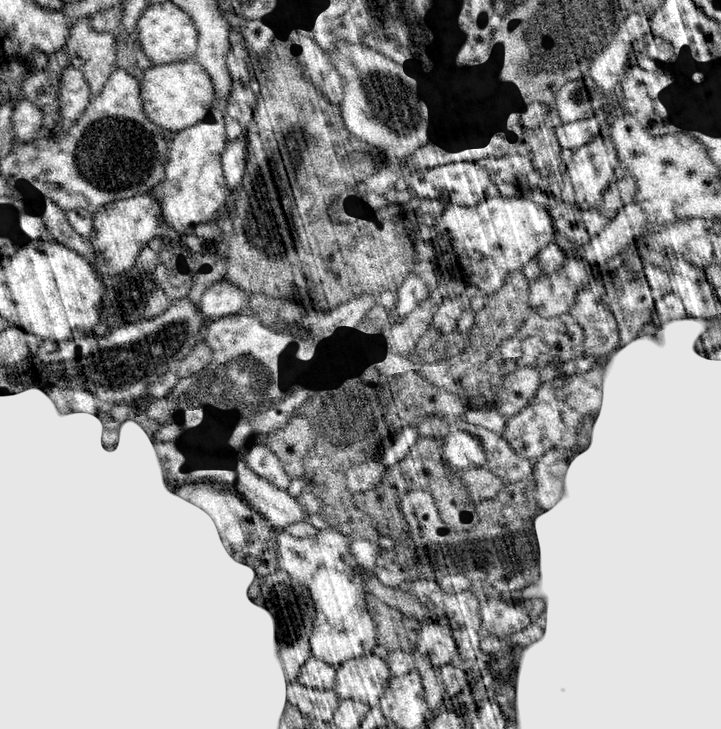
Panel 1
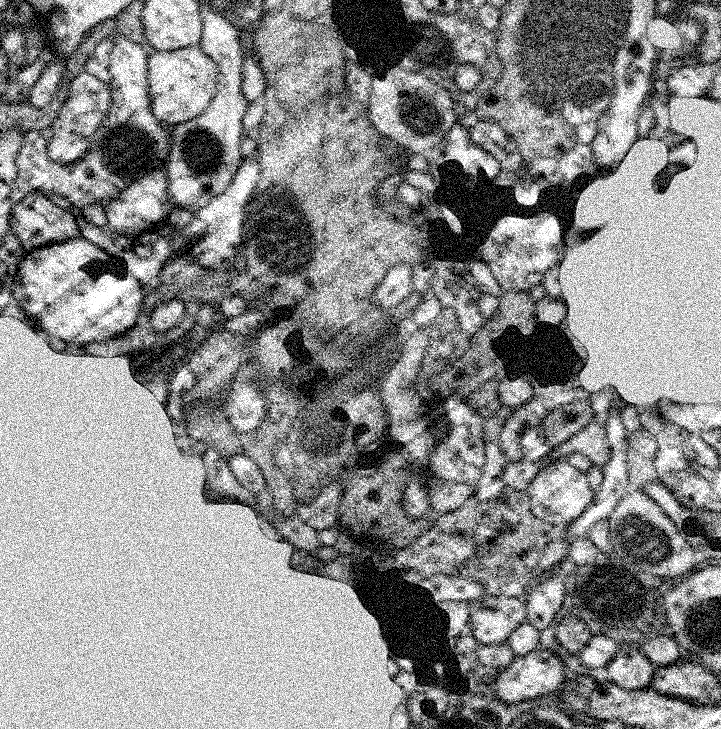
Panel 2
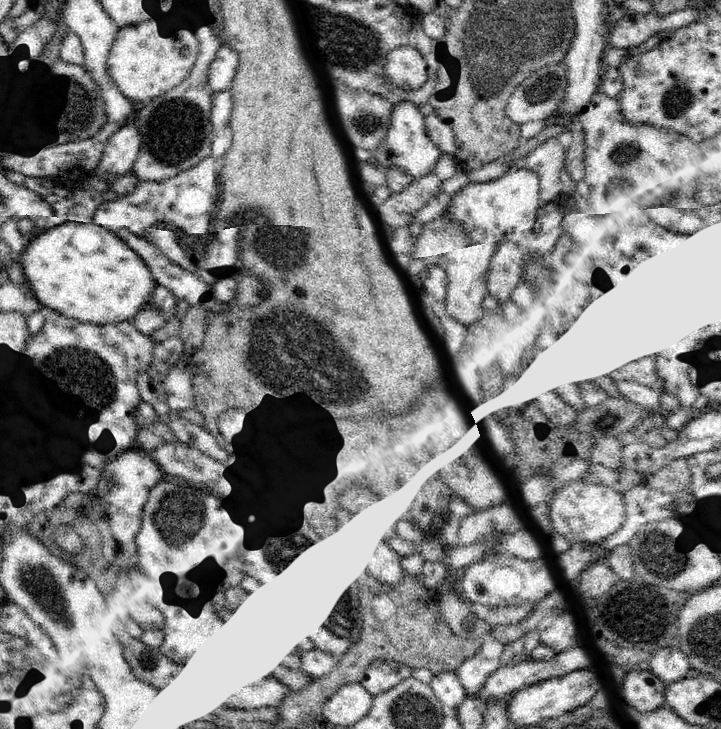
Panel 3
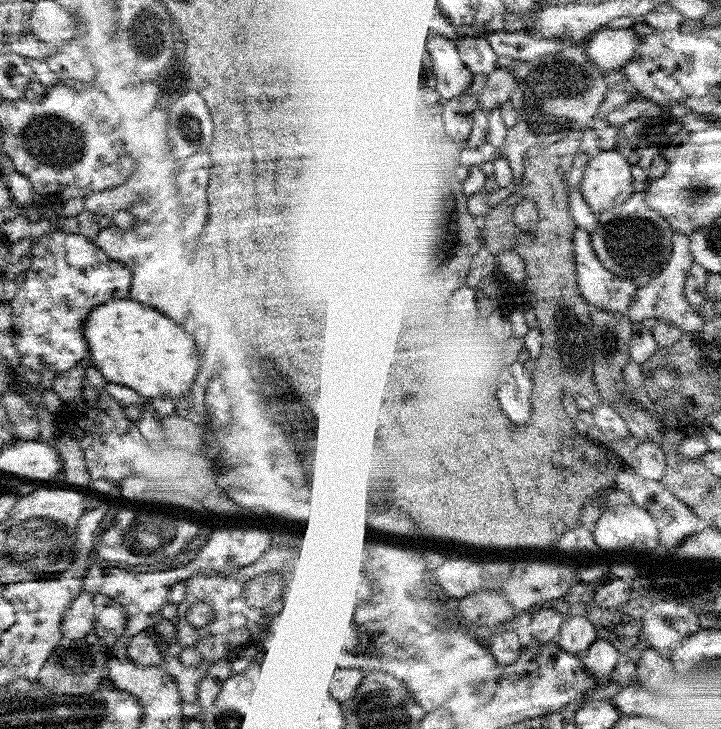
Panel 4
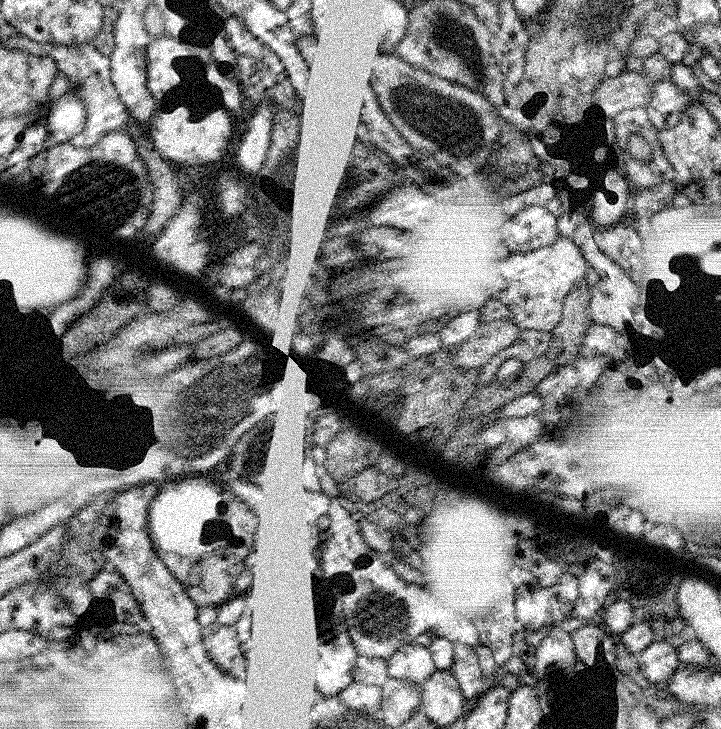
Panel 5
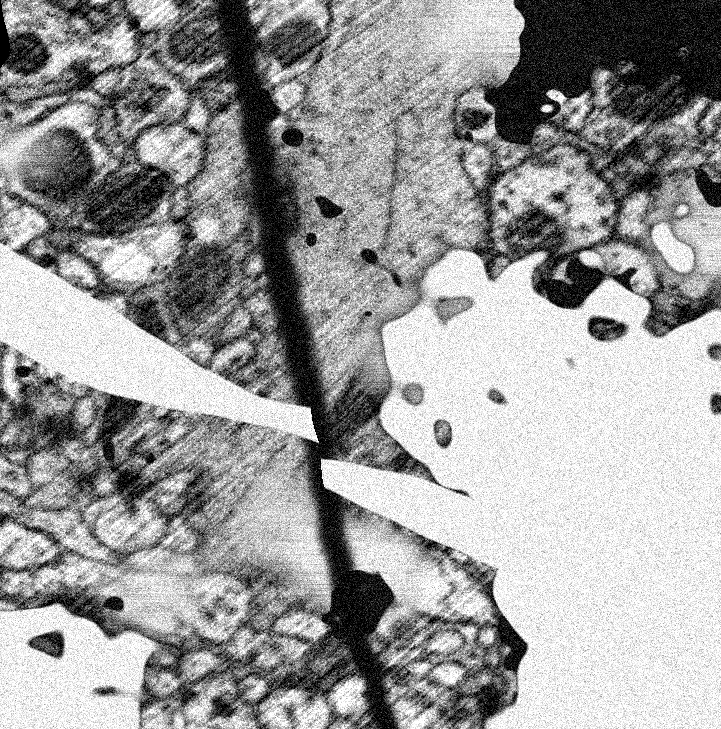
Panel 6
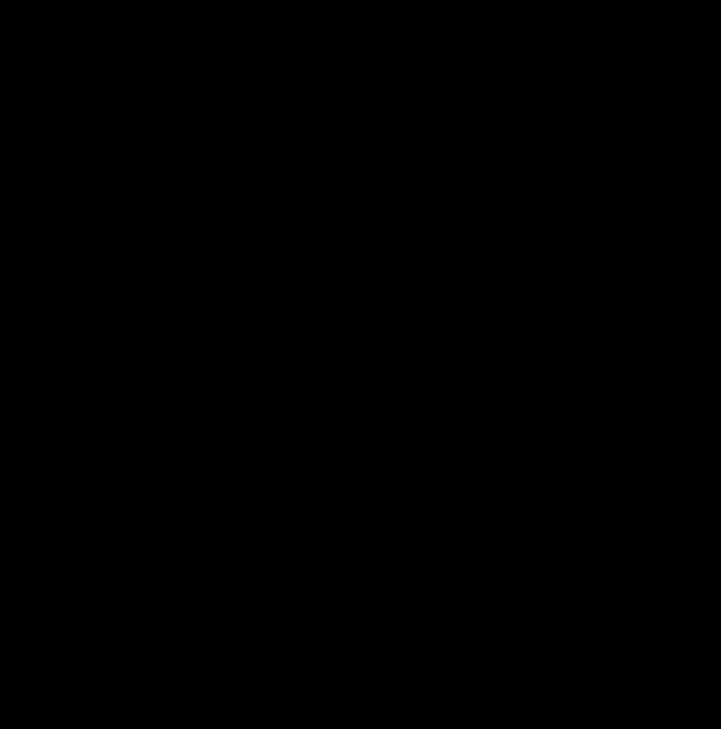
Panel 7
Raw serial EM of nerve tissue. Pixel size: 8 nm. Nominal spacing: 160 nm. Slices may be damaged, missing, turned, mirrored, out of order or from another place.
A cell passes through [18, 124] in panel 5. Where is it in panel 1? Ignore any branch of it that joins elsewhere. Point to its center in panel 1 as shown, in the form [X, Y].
[16, 29]

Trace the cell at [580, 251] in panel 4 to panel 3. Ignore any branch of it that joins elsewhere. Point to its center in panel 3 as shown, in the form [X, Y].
[626, 251]

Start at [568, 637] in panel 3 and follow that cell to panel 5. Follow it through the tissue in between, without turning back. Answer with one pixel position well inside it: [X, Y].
[535, 607]

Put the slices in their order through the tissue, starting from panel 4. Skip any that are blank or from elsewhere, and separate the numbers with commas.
4, 6, 3, 2, 1, 5

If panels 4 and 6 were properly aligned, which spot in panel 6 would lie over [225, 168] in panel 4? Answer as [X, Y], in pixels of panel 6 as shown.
[438, 164]

